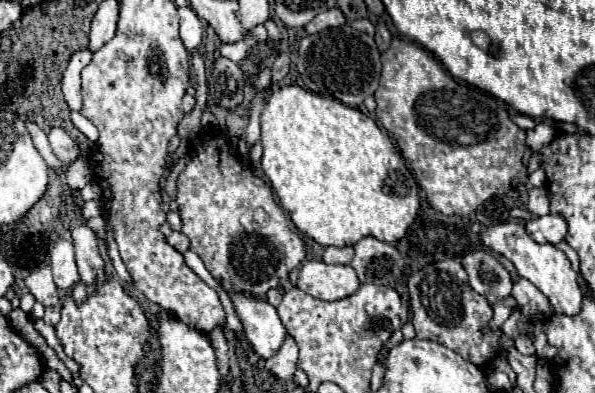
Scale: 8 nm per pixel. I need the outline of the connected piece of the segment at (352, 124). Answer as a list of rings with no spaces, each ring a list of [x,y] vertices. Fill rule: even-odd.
[[[297,84],[271,92],[261,112],[263,172],[293,224],[321,246],[355,246],[365,236],[399,242],[419,210],[419,186],[373,118]]]

